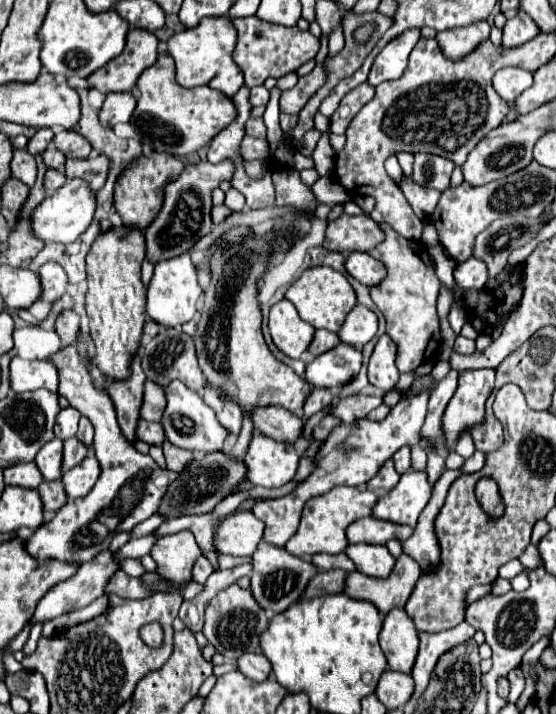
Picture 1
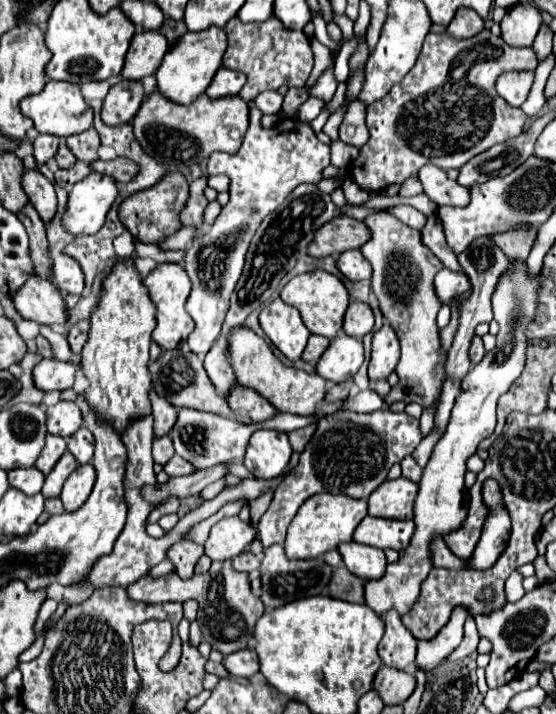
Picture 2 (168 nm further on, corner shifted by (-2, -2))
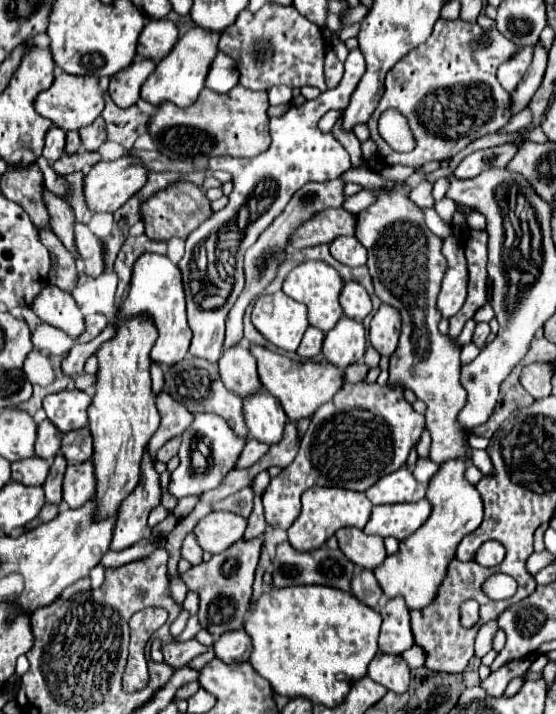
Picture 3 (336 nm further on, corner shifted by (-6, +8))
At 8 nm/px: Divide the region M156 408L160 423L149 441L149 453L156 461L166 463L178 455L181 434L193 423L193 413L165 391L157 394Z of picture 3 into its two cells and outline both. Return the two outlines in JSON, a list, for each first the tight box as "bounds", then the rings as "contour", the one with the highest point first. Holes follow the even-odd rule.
[{"bounds":[149,392,193,459],"contour":[[[159,392],[156,396],[156,408],[160,414],[159,426],[149,441],[149,453],[156,459],[156,453],[171,438],[181,437],[184,430],[193,423],[193,413],[185,406],[170,397],[167,392]]]},{"bounds":[156,437,181,462],"contour":[[[181,437],[171,438],[166,444],[156,453],[156,461],[159,462],[169,462],[173,456],[178,455],[178,450],[180,448]]]}]

